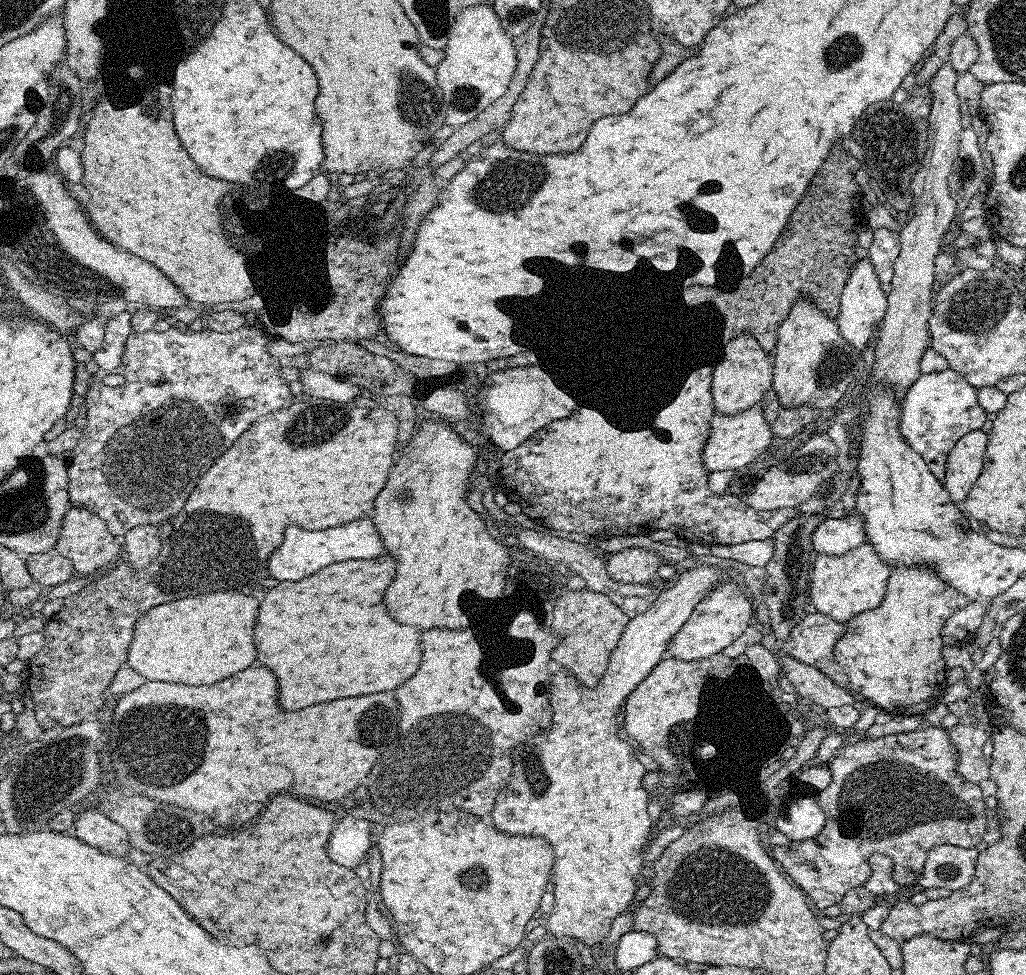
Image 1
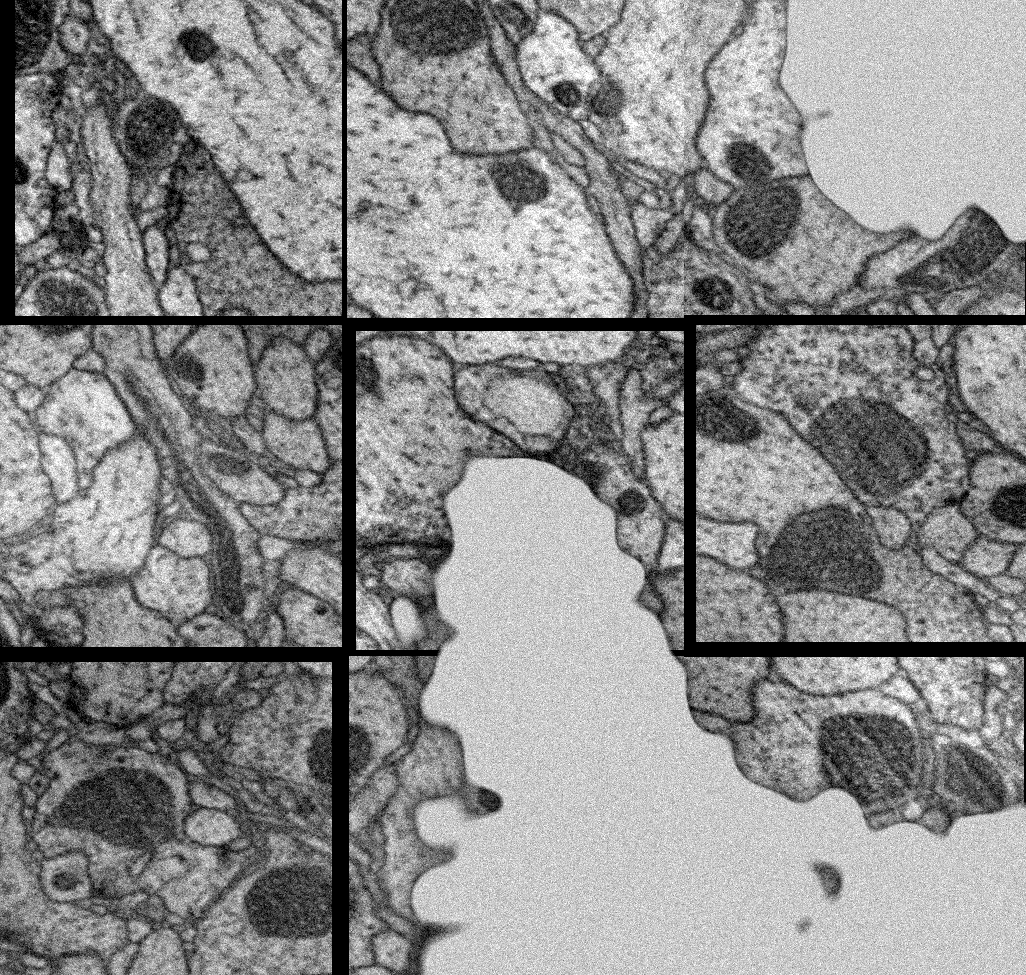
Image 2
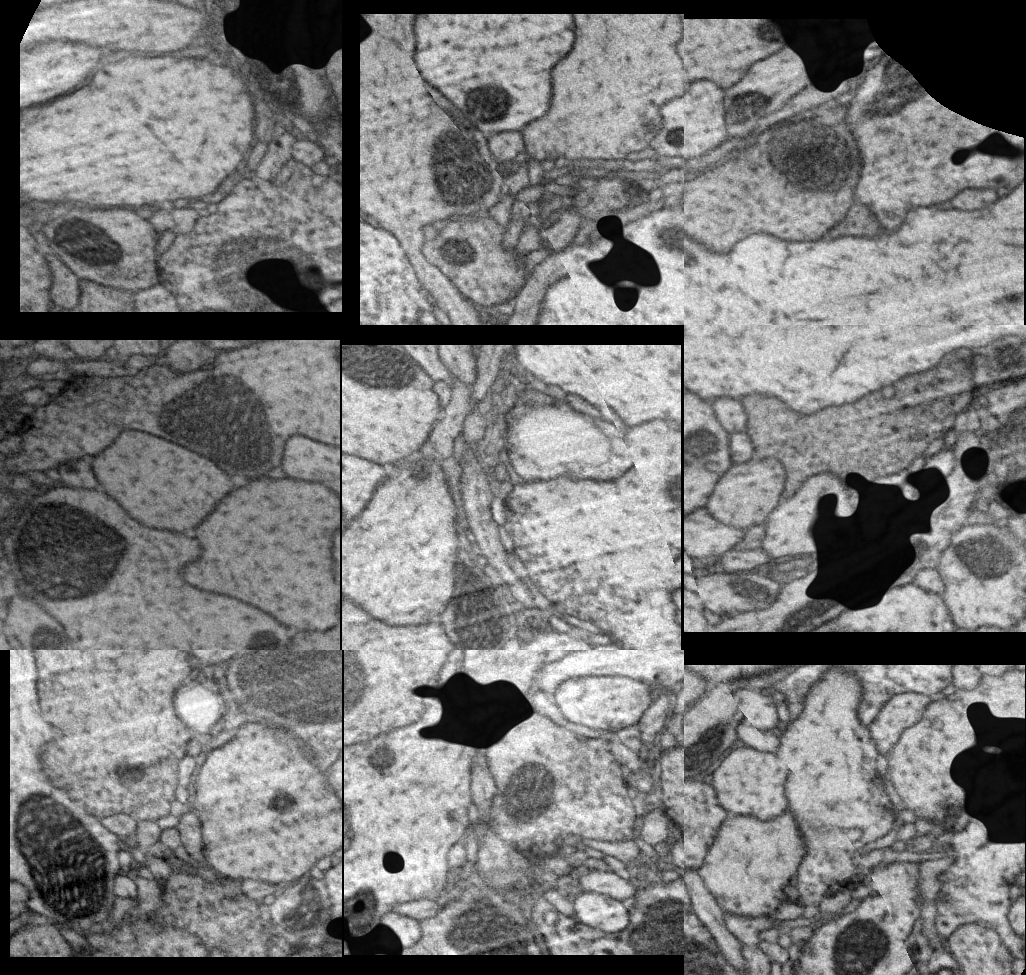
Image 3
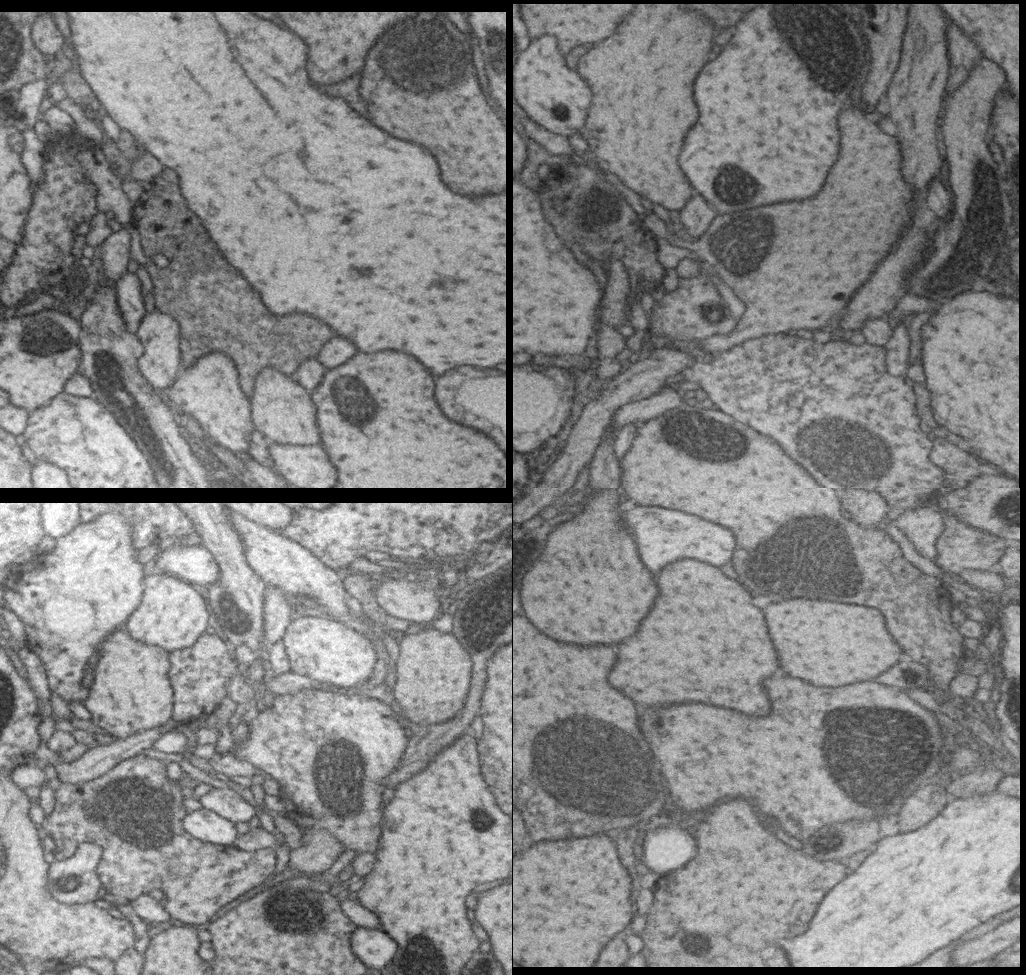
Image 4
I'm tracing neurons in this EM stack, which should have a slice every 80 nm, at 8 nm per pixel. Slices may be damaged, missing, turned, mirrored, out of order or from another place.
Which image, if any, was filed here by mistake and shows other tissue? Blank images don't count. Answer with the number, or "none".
none

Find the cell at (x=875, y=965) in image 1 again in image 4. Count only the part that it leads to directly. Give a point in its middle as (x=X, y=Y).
(x=173, y=963)

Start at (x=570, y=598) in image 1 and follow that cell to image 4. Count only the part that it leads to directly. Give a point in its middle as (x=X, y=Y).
(x=434, y=673)

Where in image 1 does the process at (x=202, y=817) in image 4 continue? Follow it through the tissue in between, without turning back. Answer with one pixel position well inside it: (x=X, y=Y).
(x=799, y=819)

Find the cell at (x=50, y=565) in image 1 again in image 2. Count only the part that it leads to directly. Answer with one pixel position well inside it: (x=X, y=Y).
(x=984, y=558)

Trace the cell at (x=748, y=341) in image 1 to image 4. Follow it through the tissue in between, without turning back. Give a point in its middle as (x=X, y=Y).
(x=285, y=411)

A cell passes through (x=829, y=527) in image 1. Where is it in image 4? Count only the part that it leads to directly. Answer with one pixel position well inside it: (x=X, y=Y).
(x=194, y=564)

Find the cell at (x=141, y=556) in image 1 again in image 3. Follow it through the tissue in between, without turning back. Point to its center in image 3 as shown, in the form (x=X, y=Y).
(x=190, y=356)

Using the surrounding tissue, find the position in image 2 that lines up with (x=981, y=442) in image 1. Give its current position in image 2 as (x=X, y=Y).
(x=43, y=438)

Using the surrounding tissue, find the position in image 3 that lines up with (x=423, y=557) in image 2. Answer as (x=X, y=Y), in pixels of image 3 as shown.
(x=569, y=626)

